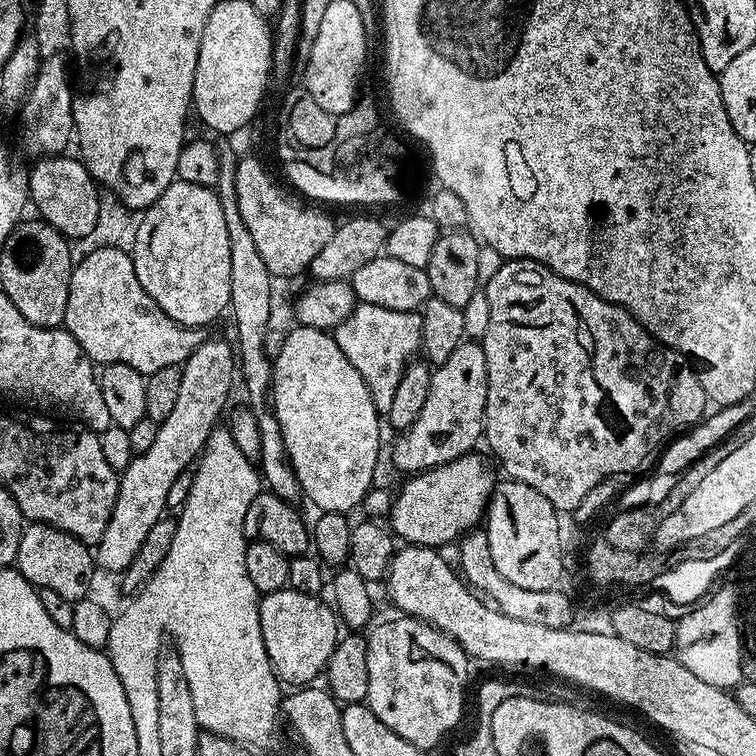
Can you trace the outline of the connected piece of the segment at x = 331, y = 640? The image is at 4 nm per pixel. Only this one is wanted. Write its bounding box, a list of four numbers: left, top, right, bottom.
[261,587,342,686]

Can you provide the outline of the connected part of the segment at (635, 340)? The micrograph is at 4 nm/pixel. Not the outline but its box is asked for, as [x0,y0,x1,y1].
[482,260,710,513]

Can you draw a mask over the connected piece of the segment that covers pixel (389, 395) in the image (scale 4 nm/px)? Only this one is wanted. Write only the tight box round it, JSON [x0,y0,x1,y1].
[334,303,422,414]

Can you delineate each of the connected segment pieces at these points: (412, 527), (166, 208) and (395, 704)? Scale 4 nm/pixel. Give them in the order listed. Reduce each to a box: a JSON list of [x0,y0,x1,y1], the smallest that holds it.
[[387,455,498,549],[130,180,230,328],[366,618,470,750]]

